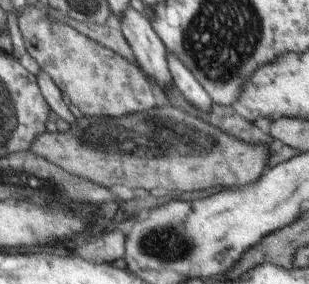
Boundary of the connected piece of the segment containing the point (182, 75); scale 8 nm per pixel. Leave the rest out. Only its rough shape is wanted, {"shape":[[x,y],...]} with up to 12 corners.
{"shape":[[166,47],[168,70],[177,89],[197,109],[213,100],[174,51]]}

